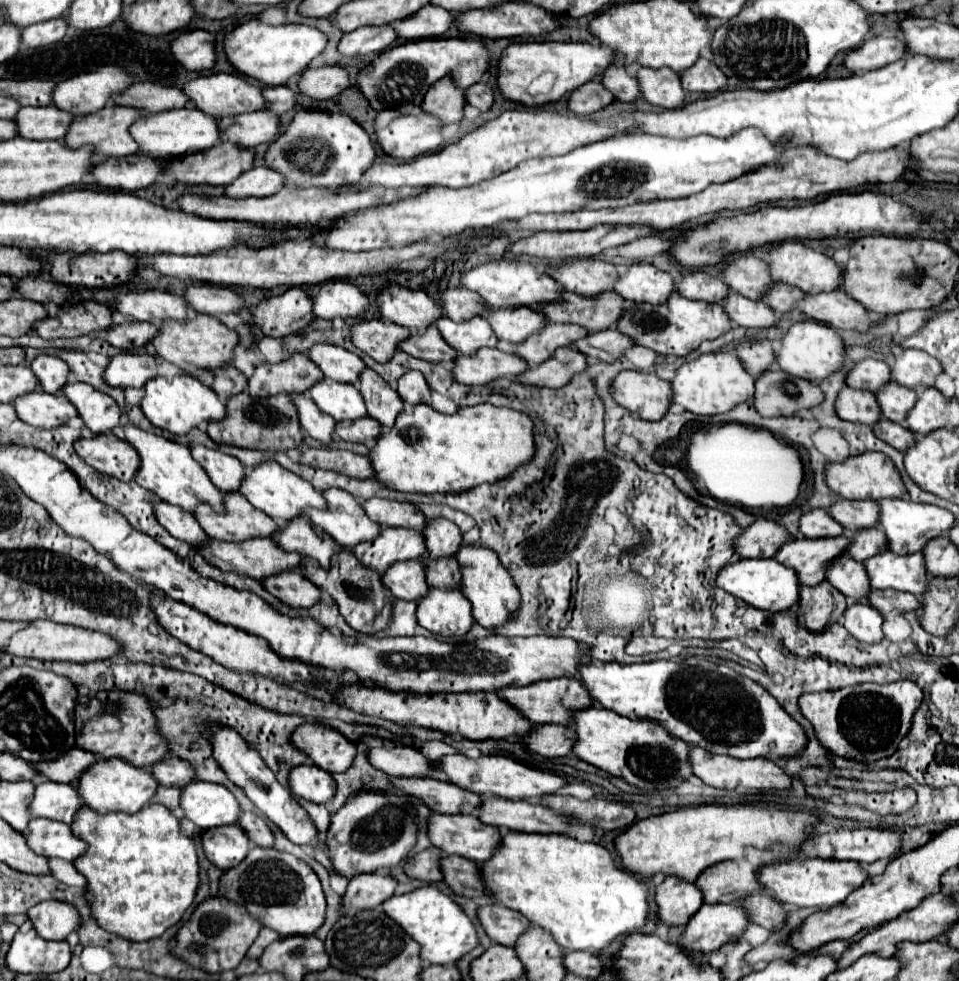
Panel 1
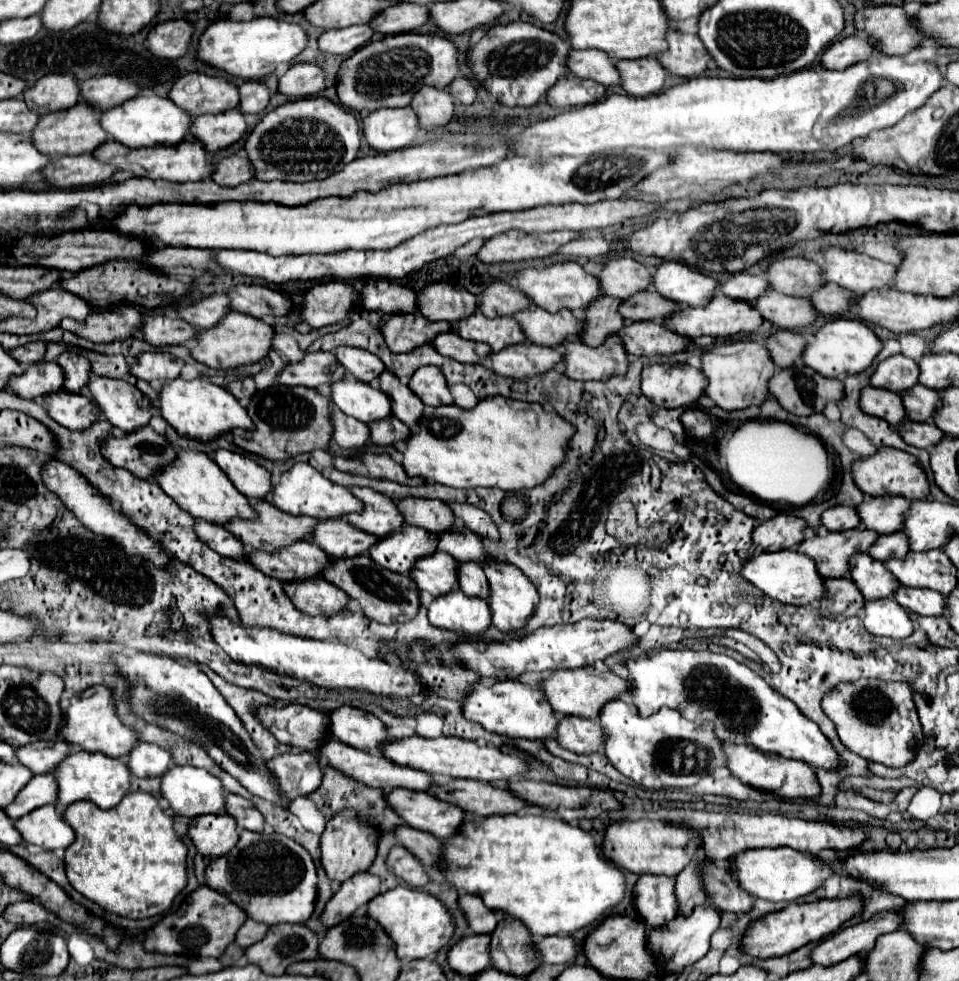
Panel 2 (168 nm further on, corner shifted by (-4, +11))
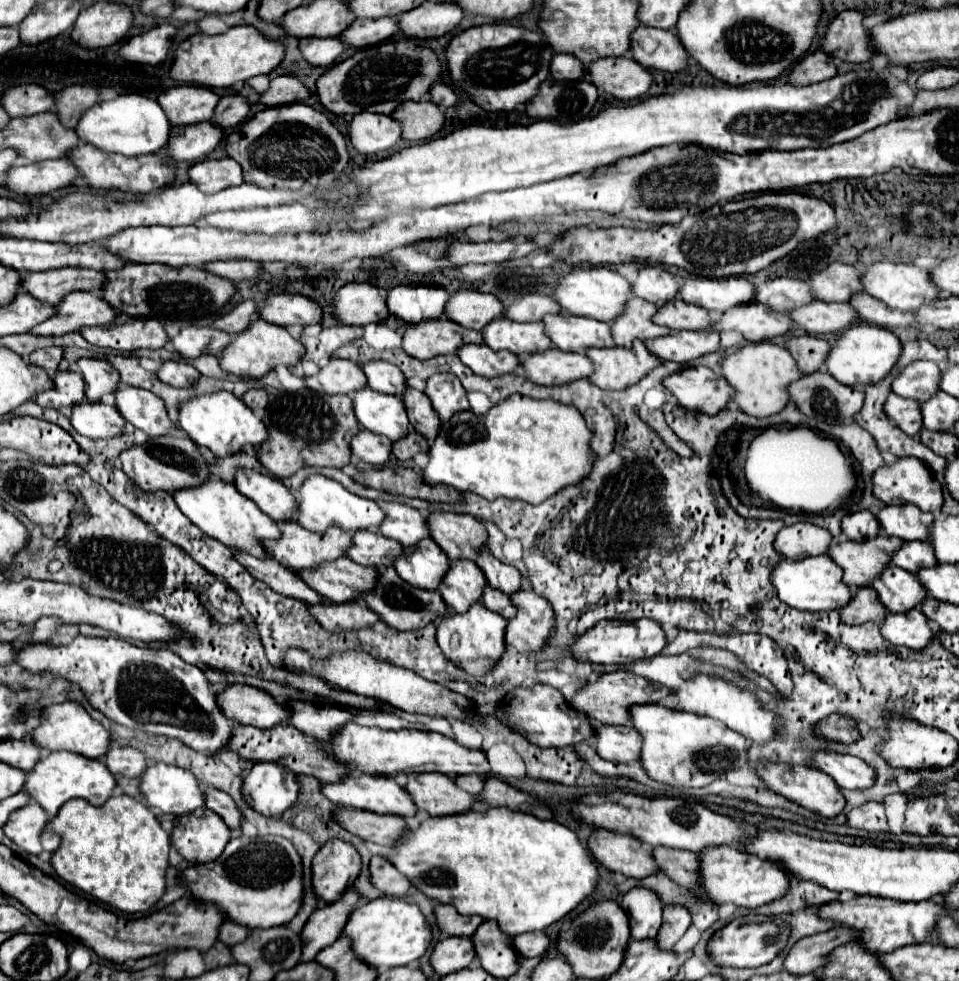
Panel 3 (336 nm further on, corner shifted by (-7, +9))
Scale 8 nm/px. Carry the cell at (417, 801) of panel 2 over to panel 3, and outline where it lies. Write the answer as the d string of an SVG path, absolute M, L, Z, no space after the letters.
M350 774L340 784L324 784L324 796L338 806L370 810L376 814L396 814L402 818L414 818L418 814L418 808L412 796L404 788L400 788L390 776L384 776L382 780L378 780L378 776L370 776L370 774L358 774L358 776Z

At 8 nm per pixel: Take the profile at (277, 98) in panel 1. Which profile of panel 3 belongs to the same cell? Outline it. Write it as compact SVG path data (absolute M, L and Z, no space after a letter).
M230 94L220 98L220 102L216 104L216 114L212 122L216 122L216 126L220 128L234 128L248 118L248 112L248 102L240 94Z

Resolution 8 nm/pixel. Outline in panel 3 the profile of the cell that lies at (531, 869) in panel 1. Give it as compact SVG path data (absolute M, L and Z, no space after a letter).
M490 808L490 810L484 810L484 812L478 812L478 810L472 810L472 814L454 814L452 818L426 818L418 828L410 828L406 834L404 834L404 840L388 854L388 860L418 888L422 890L428 898L434 898L438 900L440 904L452 904L456 906L456 910L460 914L478 914L478 916L484 916L486 920L488 918L496 918L500 922L500 926L504 926L504 932L512 934L512 936L518 936L518 934L524 934L524 932L538 932L538 930L546 930L548 926L560 922L566 914L570 914L578 904L582 904L582 900L590 898L594 892L596 892L596 886L598 886L598 880L600 880L600 874L598 874L598 866L594 862L594 858L588 854L588 850L582 846L580 838L576 836L576 832L572 832L570 828L554 822L554 820L540 820L532 814L526 814L526 812L514 812L514 810L508 810L508 808Z

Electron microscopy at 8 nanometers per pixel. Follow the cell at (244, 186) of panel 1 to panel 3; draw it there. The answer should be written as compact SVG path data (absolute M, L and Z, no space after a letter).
M222 158L222 160L202 160L196 162L190 170L190 180L198 184L198 188L206 194L220 192L228 186L240 186L242 180L242 168L234 158Z

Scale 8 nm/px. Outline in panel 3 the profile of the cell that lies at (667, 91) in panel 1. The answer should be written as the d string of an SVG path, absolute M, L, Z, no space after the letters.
M602 58L600 62L588 64L588 74L590 74L590 80L596 86L604 88L608 94L612 94L612 96L616 96L620 100L640 98L652 86L652 74L650 74L650 70L642 68L636 60L630 60L630 58Z

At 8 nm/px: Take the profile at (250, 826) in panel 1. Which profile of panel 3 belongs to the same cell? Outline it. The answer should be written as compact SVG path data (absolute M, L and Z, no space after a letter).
M208 788L206 794L208 794L208 806L206 808L212 808L212 812L220 814L230 828L242 826L242 812L238 810L238 806L230 794L224 794L224 792L212 790L212 788Z

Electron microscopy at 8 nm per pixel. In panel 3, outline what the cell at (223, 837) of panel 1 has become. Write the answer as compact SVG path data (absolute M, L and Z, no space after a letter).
M208 808L202 810L200 816L198 810L194 810L192 814L184 814L174 820L172 844L188 862L212 862L224 852L228 842L230 828Z

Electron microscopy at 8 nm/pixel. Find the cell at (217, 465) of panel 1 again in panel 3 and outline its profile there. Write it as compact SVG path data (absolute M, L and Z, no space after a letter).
M238 468L234 484L240 494L248 496L272 520L284 522L292 518L296 500L278 478L254 472L250 468Z

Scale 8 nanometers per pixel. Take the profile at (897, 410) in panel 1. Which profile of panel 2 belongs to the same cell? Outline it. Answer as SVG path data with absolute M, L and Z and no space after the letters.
M915 384L913 388L901 394L903 404L907 408L907 418L913 422L929 422L933 408L941 404L941 396L937 390L927 388L923 384Z

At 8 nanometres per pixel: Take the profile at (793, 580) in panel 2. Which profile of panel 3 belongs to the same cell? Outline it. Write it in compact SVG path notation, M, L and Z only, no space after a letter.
M826 554L804 558L804 560L786 560L782 558L770 574L770 582L776 588L780 600L792 608L820 612L820 610L840 610L852 598L850 588L842 582L842 570Z

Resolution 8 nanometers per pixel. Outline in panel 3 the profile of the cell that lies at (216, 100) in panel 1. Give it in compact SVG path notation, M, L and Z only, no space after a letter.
M182 84L160 94L158 104L168 114L172 126L190 126L196 122L208 122L214 116L218 94L206 86Z

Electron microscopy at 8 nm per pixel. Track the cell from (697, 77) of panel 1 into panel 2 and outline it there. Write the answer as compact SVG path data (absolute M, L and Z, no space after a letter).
M669 28L665 40L667 48L665 52L657 52L657 60L661 60L661 66L665 66L667 72L683 78L693 78L707 70L711 56L695 34L683 34L675 28Z

